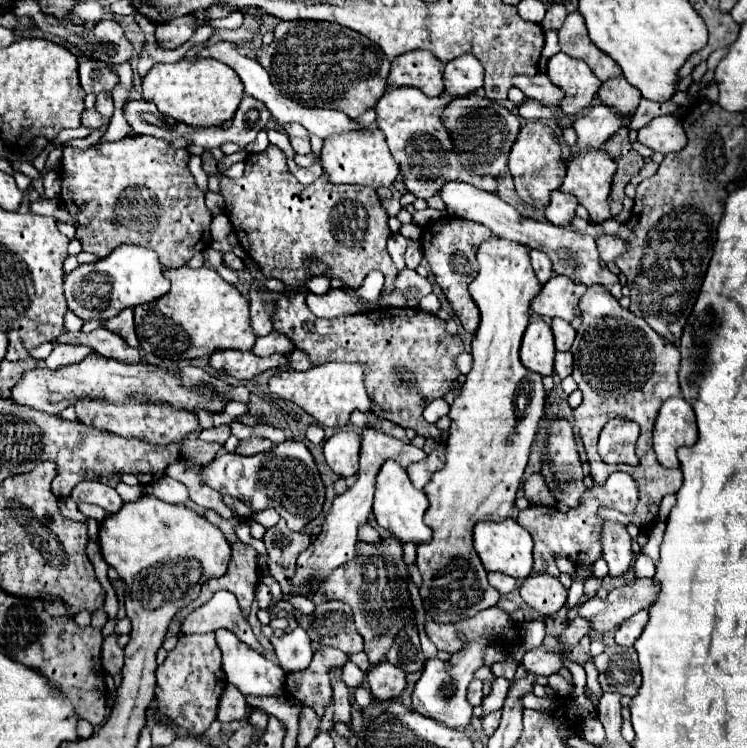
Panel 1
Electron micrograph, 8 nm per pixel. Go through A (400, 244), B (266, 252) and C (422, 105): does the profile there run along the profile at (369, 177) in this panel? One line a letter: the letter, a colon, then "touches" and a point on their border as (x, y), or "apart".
A: apart
B: touches (347, 184)
C: touches (389, 149)

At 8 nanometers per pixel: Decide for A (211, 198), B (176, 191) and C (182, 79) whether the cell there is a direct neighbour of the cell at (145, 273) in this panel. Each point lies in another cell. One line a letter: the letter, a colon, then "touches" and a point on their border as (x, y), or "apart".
A: apart
B: touches (137, 245)
C: apart

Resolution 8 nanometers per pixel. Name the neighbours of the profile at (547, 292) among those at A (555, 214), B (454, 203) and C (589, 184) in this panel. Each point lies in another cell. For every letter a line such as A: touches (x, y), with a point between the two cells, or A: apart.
A: apart
B: touches (571, 279)
C: apart

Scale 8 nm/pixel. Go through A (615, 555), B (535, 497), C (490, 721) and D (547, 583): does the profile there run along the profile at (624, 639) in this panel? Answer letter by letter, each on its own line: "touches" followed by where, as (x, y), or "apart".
A: apart
B: apart
C: apart
D: apart

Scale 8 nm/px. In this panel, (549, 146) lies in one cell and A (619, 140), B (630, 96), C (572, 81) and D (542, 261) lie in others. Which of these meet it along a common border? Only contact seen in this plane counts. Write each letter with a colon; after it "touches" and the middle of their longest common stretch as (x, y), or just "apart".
A: apart
B: apart
C: apart
D: apart

